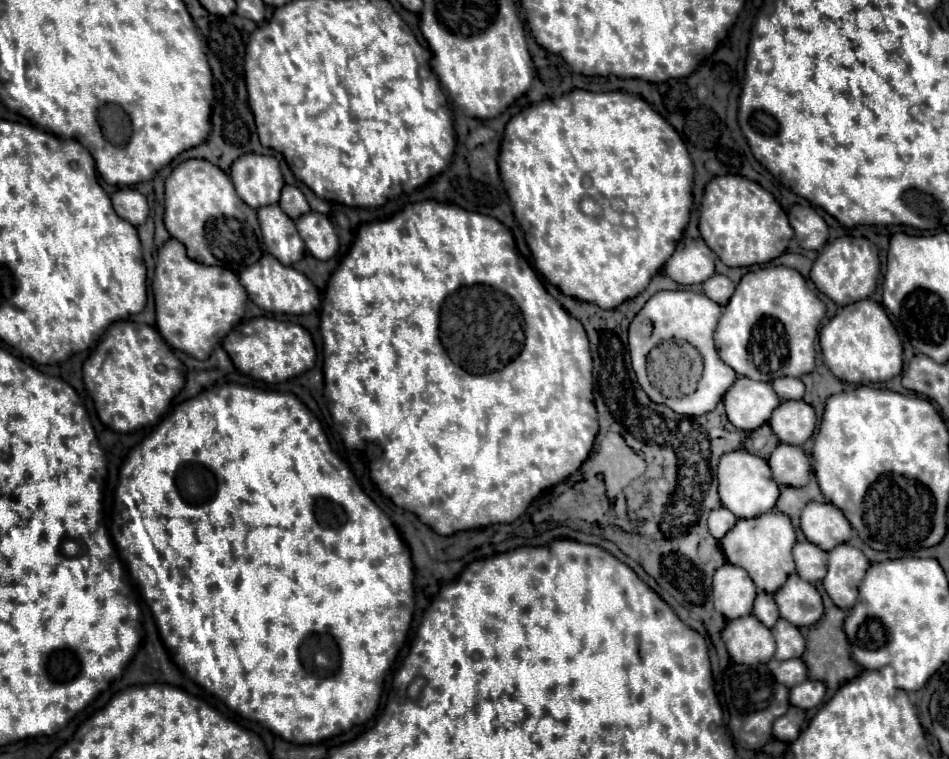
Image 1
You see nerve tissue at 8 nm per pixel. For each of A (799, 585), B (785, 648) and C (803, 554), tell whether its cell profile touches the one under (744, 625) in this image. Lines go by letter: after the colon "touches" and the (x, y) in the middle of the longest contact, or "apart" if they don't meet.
A: apart
B: touches (774, 642)
C: apart

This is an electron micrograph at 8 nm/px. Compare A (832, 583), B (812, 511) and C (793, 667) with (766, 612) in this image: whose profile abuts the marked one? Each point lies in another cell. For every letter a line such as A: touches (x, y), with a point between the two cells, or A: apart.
A: apart
B: apart
C: apart

